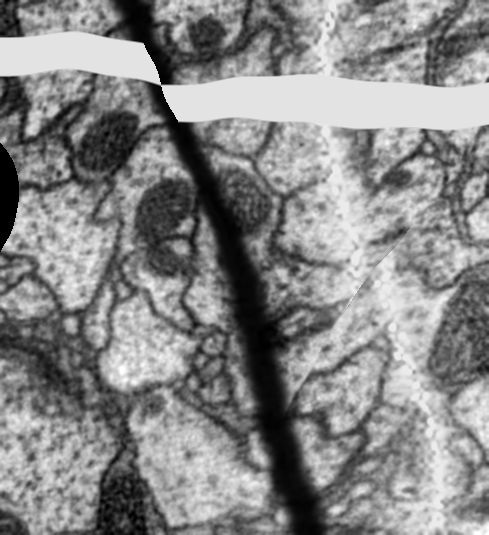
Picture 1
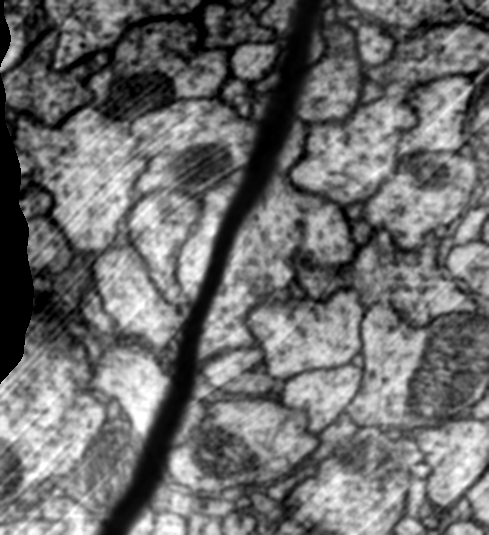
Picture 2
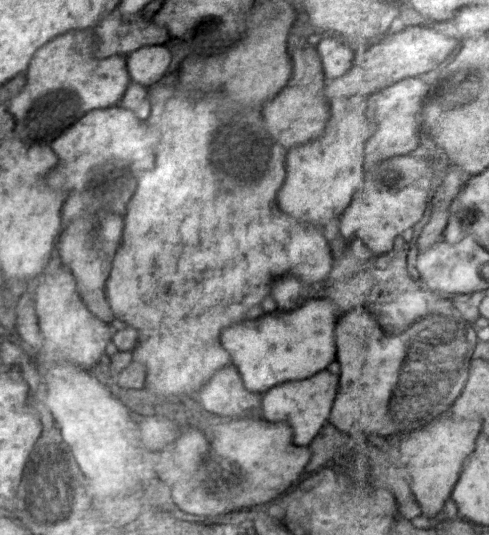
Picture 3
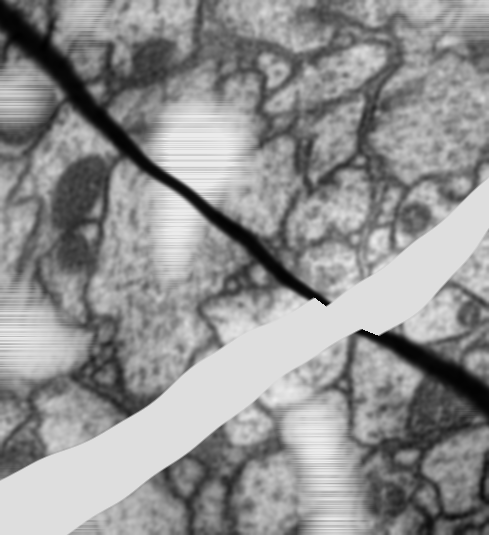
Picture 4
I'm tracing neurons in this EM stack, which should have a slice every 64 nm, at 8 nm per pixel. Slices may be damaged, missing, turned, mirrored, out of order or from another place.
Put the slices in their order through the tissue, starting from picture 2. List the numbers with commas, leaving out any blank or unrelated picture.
2, 3, 1, 4

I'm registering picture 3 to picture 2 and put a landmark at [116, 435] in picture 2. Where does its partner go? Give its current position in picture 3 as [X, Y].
[50, 449]

